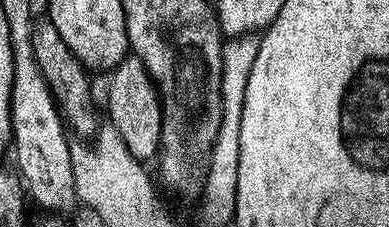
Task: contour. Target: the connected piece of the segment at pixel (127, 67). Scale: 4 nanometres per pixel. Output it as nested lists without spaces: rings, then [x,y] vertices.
[[[128,54],[119,66],[110,73],[112,81],[108,84],[108,117],[122,134],[122,142],[126,142],[126,150],[134,154],[141,162],[155,157],[160,150],[160,134],[162,132],[162,110],[160,109],[160,94],[156,91],[150,74],[144,69],[144,64],[137,56]]]

